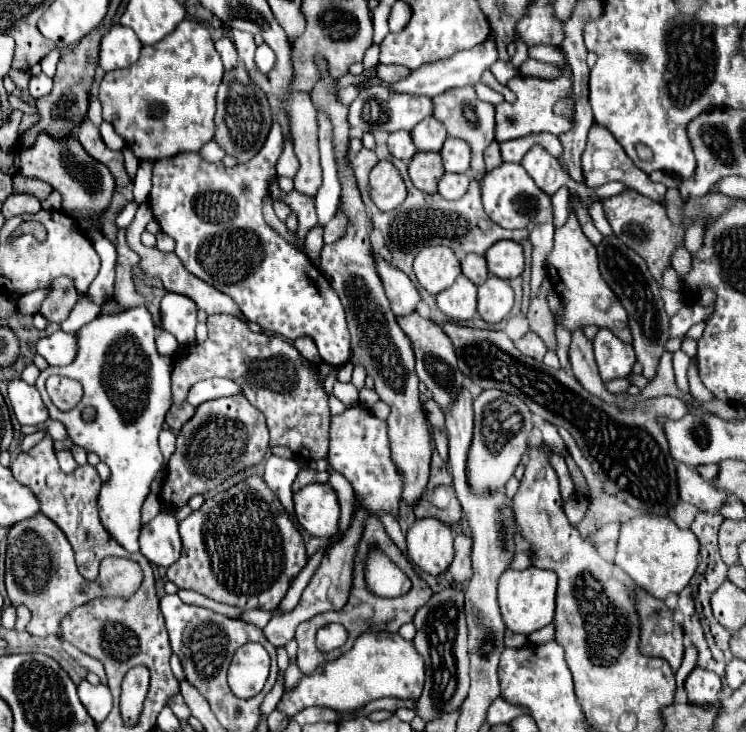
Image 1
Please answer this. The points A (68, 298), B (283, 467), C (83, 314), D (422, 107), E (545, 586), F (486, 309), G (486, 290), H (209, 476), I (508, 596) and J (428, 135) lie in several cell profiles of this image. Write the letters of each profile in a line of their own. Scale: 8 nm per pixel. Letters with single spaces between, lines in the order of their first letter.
A
B
C
D
E I
F G
H
J

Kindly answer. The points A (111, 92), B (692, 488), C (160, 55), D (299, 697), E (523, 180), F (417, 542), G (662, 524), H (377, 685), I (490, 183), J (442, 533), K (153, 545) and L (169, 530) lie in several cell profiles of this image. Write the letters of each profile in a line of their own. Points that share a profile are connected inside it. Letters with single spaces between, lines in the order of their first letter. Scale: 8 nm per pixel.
A C
B
D H
E I
F J
G
K L

